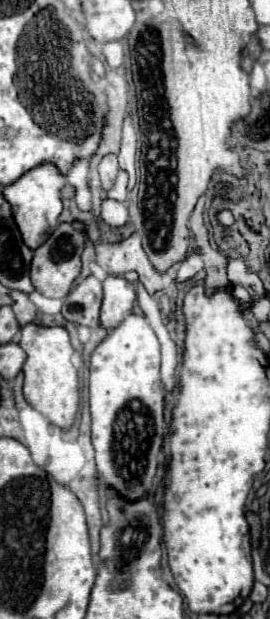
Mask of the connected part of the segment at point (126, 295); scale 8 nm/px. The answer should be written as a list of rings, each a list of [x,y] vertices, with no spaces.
[[[107,276],[103,280],[103,306],[101,306],[101,326],[107,330],[121,324],[121,320],[131,312],[135,302],[135,286],[121,276]]]

